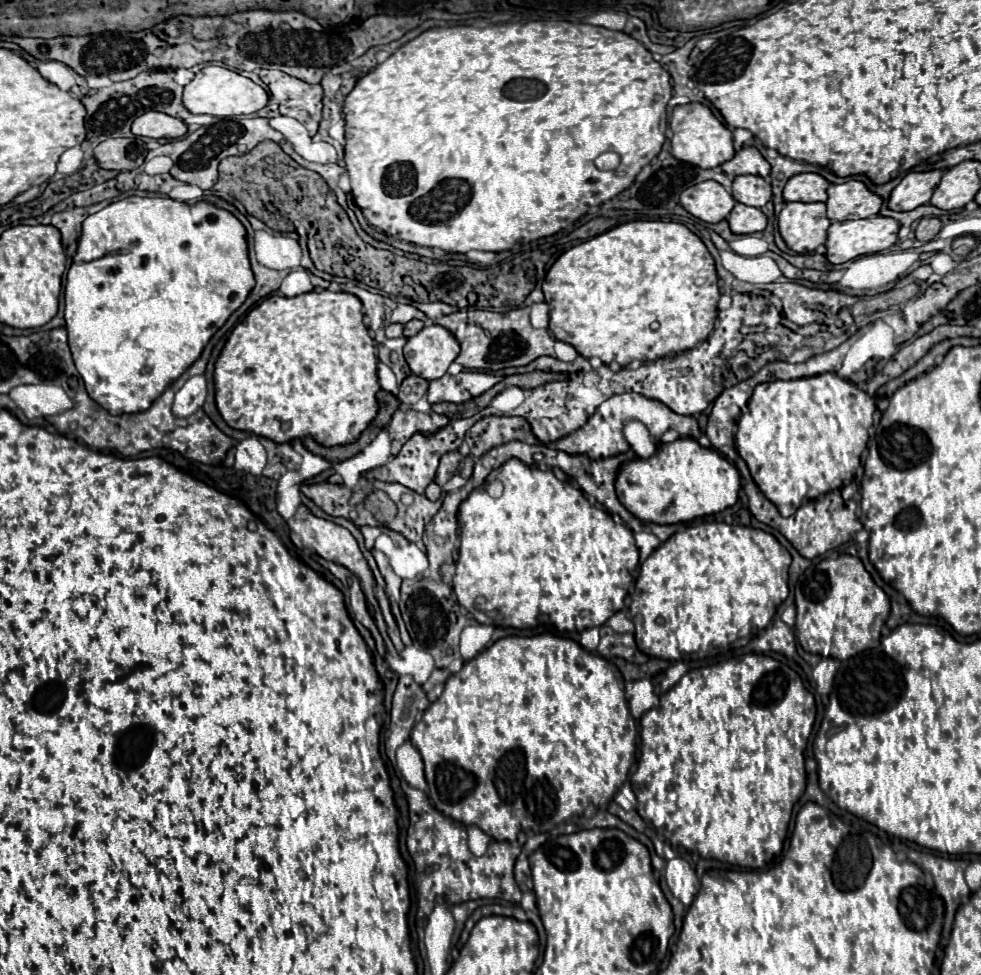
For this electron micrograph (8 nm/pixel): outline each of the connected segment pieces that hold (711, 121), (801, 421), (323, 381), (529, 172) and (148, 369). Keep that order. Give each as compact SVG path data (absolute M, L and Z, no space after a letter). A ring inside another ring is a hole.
M690 102L684 106L676 106L670 118L670 128L672 128L672 156L678 160L698 166L698 168L716 168L724 162L728 162L734 156L734 146L732 146L732 130L724 126L708 106L700 102Z
M834 372L758 384L738 420L736 448L764 496L776 504L782 516L792 516L804 500L814 500L820 494L850 484L860 466L860 456L866 450L868 428L872 426L874 412L874 398Z
M312 290L312 292L304 292L292 298L286 296L278 296L272 294L268 298L264 298L260 304L256 304L256 308L250 308L244 322L236 324L234 330L230 332L218 360L216 360L216 370L214 370L214 386L216 386L216 404L218 410L222 414L222 418L226 420L226 424L230 428L236 430L244 430L244 432L252 432L258 436L266 436L274 442L292 442L296 438L304 438L304 436L314 436L316 442L324 444L324 446L338 446L338 444L350 444L354 442L360 432L370 424L370 420L376 416L378 406L376 406L376 392L380 390L378 384L378 376L376 376L376 348L374 348L374 340L368 332L368 328L362 322L362 304L354 294L348 292L330 292L330 290Z
M538 20L538 22L506 22L492 24L492 26L486 26L486 28L474 28L474 26L446 26L446 28L430 28L426 32L422 32L420 36L416 36L414 40L410 40L408 44L400 46L386 62L378 64L376 68L372 68L368 74L364 74L360 80L356 80L356 86L354 90L346 96L344 100L344 118L346 118L346 146L344 146L344 164L346 164L346 172L352 184L352 194L354 194L354 200L356 204L360 206L360 210L364 212L366 220L376 226L380 232L388 234L388 236L394 236L398 240L404 240L404 242L412 242L412 244L418 244L418 246L428 246L428 248L442 248L446 252L460 252L460 254L466 254L470 250L488 250L488 252L502 252L502 250L510 250L514 244L518 242L532 242L532 240L538 240L538 238L544 238L544 236L552 236L556 234L558 230L574 224L580 216L584 216L590 208L594 206L600 206L602 202L614 198L616 194L620 194L622 190L626 190L636 174L652 162L652 158L658 156L664 140L666 140L666 104L668 100L672 98L672 82L670 82L670 74L652 58L652 52L644 48L642 42L634 40L632 36L624 34L624 32L616 32L616 30L608 30L608 28L600 28L600 26L590 26L590 24L572 24L572 22L566 22L566 20L558 20L558 22L552 22L552 20ZM604 152L616 152L620 154L620 166L618 170L624 170L626 176L616 176L614 172L608 172L608 170L600 170L596 168L594 164L588 164L588 162L594 162L596 156L604 154Z
M128 196L112 202L84 220L74 262L80 264L70 266L64 290L66 324L72 324L72 328L66 328L70 332L68 342L86 392L110 414L148 410L200 356L212 334L254 288L244 226L236 216L210 202L184 204L158 196ZM134 246L138 246L138 254L116 252L131 251Z

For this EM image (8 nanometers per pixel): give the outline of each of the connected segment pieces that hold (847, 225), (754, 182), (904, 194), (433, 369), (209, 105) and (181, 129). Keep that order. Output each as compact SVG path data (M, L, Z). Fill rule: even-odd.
M870 216L860 220L832 222L826 240L826 258L832 264L850 262L862 254L888 250L898 240L900 224L886 216Z
M736 176L732 182L732 196L736 202L762 208L772 198L772 188L762 176Z
M912 170L908 172L900 184L892 190L888 206L898 212L914 210L926 202L930 202L936 186L940 184L942 170Z
M440 324L424 326L416 336L408 338L404 346L404 358L410 370L424 380L436 380L444 376L458 352L460 346L456 338Z
M210 64L210 66L204 66L190 80L190 84L184 86L182 102L192 114L210 114L210 116L218 116L218 118L230 118L230 116L254 114L254 112L262 110L268 104L268 92L262 86L258 86L256 82L252 82L250 78L240 76L234 70Z
M144 112L132 122L134 136L148 136L148 138L182 138L188 132L186 124L178 118L172 118L164 112Z

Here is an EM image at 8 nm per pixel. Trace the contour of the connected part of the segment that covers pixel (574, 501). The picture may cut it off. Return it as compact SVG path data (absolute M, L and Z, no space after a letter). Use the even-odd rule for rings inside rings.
M516 458L504 462L500 468L492 470L490 476L486 478L486 482L472 490L470 496L460 504L458 508L458 522L460 522L460 548L458 548L458 562L456 562L456 574L454 574L454 594L460 606L464 606L478 622L482 624L492 624L492 626L512 626L512 628L534 628L536 626L536 608L540 614L550 616L550 624L560 630L560 632L582 632L586 628L592 626L602 626L608 622L608 618L618 612L624 610L624 598L632 586L634 580L634 570L640 564L640 556L638 556L638 548L634 544L634 536L632 530L626 528L624 524L616 524L612 520L612 516L602 510L600 506L594 506L588 502L588 498L584 496L584 492L580 492L580 488L576 488L576 484L572 484L572 480L568 478L558 478L552 470L540 470L534 466L528 466ZM494 480L500 480L504 486L504 492L500 498L490 498L488 496L487 487Z

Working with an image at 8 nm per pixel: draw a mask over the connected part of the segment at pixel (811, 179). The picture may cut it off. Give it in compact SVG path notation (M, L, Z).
M814 172L794 174L784 186L786 202L826 202L826 190L830 182Z

